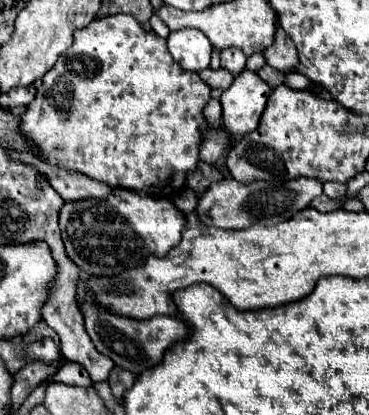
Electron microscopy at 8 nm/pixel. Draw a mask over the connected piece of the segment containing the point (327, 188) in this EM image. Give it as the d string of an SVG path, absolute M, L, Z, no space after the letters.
M334 181L324 183L324 195L328 195L330 199L344 199L344 193L346 193L346 185Z

